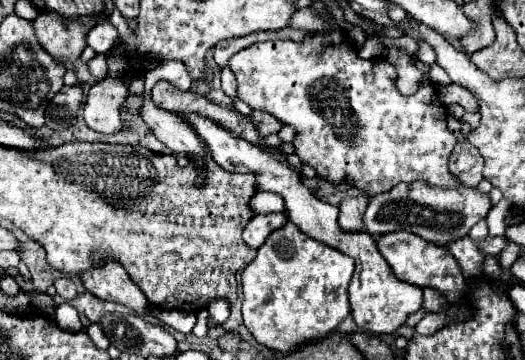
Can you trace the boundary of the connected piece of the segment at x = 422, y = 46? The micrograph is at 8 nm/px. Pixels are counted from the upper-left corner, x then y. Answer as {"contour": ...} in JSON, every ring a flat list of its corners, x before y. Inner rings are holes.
{"contour":[[419,42,419,50,417,50,417,56,421,56,421,62,425,64,433,64,437,60,437,54,435,50,427,44,427,42]]}

